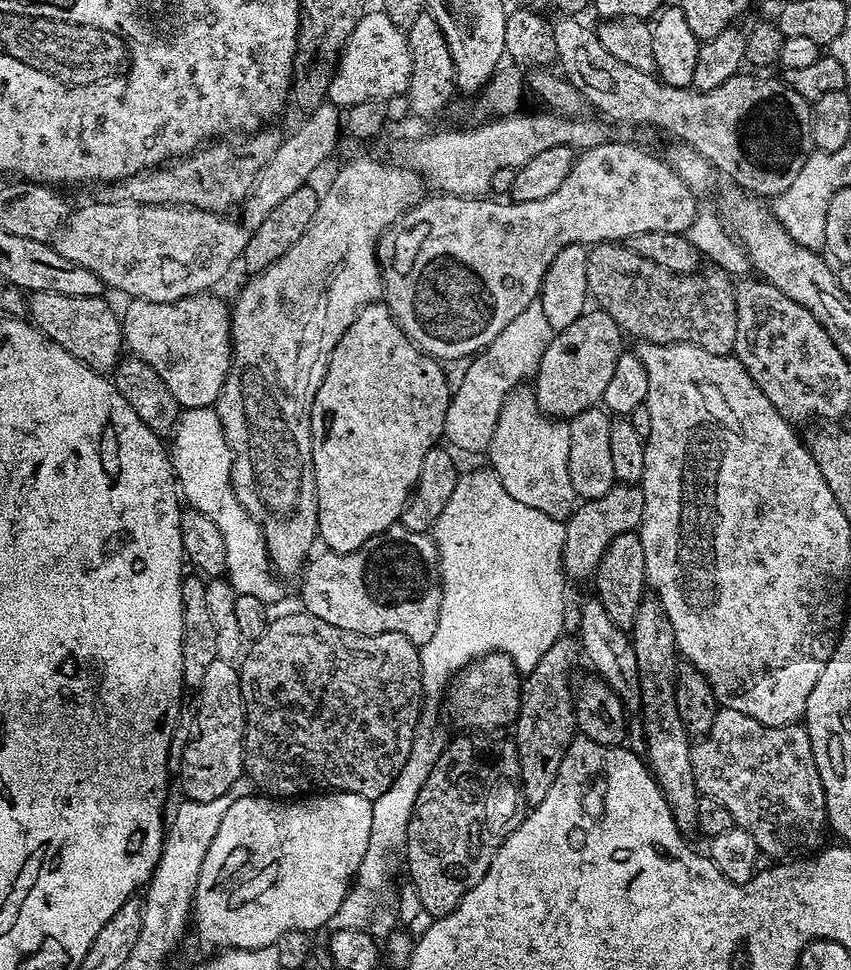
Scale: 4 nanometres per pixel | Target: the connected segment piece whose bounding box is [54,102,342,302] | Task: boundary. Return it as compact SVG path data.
M325 102L310 113L307 113L304 125L292 137L281 139L274 158L264 163L259 177L242 205L244 224L231 220L231 215L219 212L207 212L201 208L181 208L166 204L102 204L91 202L80 209L69 211L64 227L56 233L54 246L62 258L70 258L70 262L78 262L78 266L86 266L86 270L94 270L94 274L109 288L117 288L125 292L125 297L152 302L174 302L187 296L198 296L207 293L238 261L246 250L246 242L252 237L252 231L282 202L294 194L303 184L309 183L316 172L316 167L336 148L342 136L342 112L335 104Z

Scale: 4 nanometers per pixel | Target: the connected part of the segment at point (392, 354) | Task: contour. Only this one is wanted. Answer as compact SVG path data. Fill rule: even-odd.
M377 302L374 304L368 304L365 306L359 314L354 318L354 322L350 322L350 326L346 330L346 334L342 334L342 338L338 342L338 346L334 346L334 350L330 354L330 362L326 366L326 374L322 378L322 382L318 386L318 394L314 398L312 403L312 469L314 470L314 482L316 483L316 505L318 506L318 536L322 541L324 540L323 547L333 552L353 552L358 550L358 546L362 546L366 542L370 542L370 538L374 538L378 534L385 532L391 524L397 523L400 519L400 515L404 512L404 507L408 505L408 497L412 494L412 489L416 487L416 479L418 474L422 470L422 458L426 458L426 454L431 448L437 447L438 441L444 436L444 423L446 422L446 410L448 409L448 401L450 399L449 392L447 390L445 369L442 367L441 361L428 356L424 352L420 351L411 340L406 338L406 334L398 326L398 322L390 314L388 305L383 302Z

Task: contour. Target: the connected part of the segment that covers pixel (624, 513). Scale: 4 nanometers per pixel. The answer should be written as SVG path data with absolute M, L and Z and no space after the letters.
M617 483L597 500L583 501L568 517L564 526L564 575L569 581L595 577L596 567L618 534L636 532L642 522L644 494L639 487Z

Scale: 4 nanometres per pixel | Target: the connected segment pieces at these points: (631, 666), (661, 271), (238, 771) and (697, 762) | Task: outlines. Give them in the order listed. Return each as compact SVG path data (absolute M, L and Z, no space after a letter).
M598 602L584 604L580 608L580 641L583 655L592 663L595 675L603 680L609 688L616 691L624 711L628 714L639 713L640 710L640 675L638 674L638 658L634 658L632 642L627 631L624 632L619 623L606 614L606 606Z
M605 242L602 244L594 244L588 248L588 261L586 262L586 282L588 283L588 291L591 299L597 300L599 311L610 314L610 318L614 318L614 322L618 325L623 333L634 337L635 341L652 344L690 344L696 345L699 349L706 350L710 354L718 354L719 356L728 356L733 353L734 342L737 341L737 300L735 279L731 277L723 265L708 266L705 265L701 273L695 272L691 274L676 274L661 266L656 262L652 262L642 256L629 250L626 246L621 246L616 242Z
M217 658L206 669L206 678L202 678L202 686L198 689L200 701L194 704L196 724L192 728L192 737L180 759L178 775L183 795L194 802L214 802L214 798L222 798L238 778L245 775L244 770L244 699L240 689L240 673L235 663Z
M720 708L707 736L692 744L692 769L697 793L722 802L722 806L730 810L733 821L752 835L765 857L800 858L815 853L825 843L828 811L824 787L814 758L810 734L803 723L775 728L746 714L738 714L738 710Z

